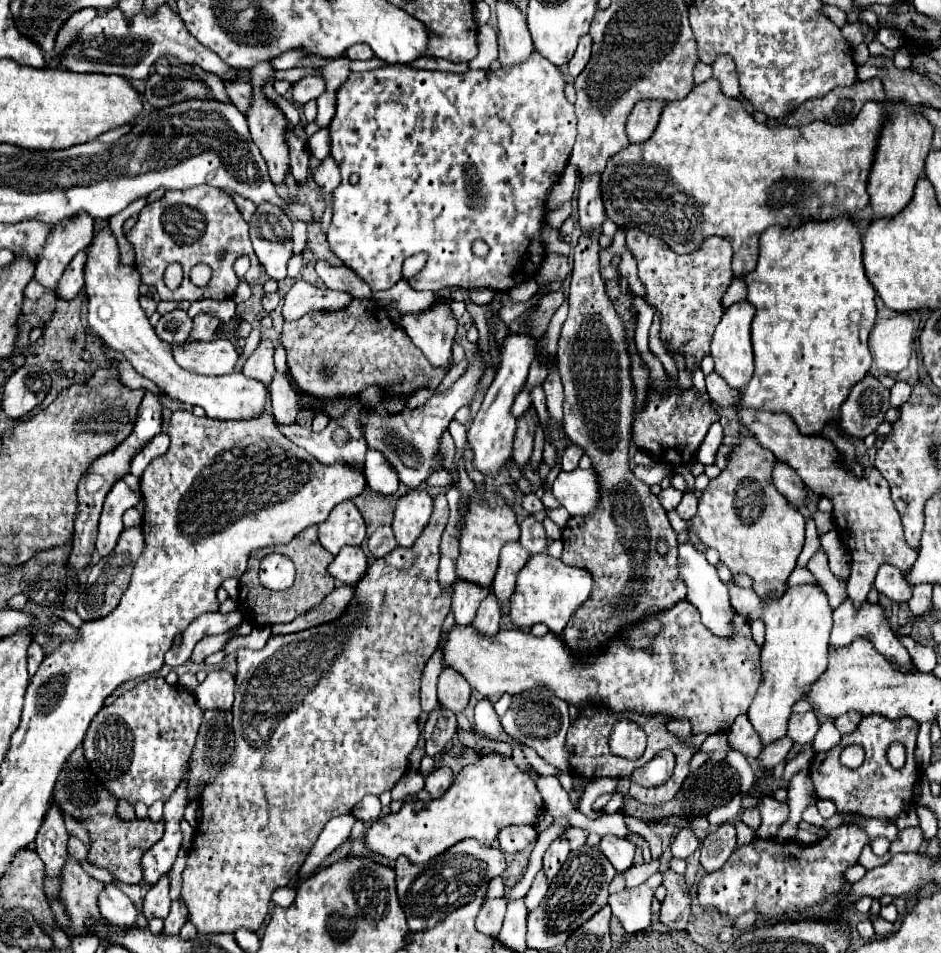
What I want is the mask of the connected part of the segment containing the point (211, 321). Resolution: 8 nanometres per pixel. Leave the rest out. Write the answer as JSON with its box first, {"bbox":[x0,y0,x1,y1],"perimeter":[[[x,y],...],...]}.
{"bbox":[188,313,218,343],"perimeter":[[[202,313],[202,315],[194,317],[194,327],[192,327],[192,335],[188,337],[188,343],[212,341],[216,327],[218,327],[218,319],[214,319],[212,315]]]}

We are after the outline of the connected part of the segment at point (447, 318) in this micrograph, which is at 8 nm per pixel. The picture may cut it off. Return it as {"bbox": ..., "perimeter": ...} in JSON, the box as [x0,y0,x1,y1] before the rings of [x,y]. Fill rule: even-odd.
{"bbox":[400,299,458,367],"perimeter":[[[440,299],[432,311],[420,311],[420,315],[400,315],[412,343],[426,355],[436,367],[446,367],[452,361],[452,341],[458,321],[452,315],[452,299]]]}

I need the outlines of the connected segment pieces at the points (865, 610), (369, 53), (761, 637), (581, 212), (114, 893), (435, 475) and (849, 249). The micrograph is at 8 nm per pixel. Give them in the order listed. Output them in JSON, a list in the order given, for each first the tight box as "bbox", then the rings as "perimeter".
[{"bbox":[830,597,912,669],"perimeter":[[[846,597],[844,603],[840,603],[836,609],[834,609],[834,629],[832,629],[832,635],[830,635],[830,645],[832,647],[846,647],[850,645],[856,637],[864,637],[868,641],[872,641],[872,645],[882,653],[886,655],[892,663],[896,663],[900,669],[906,669],[912,665],[912,659],[910,659],[910,653],[906,647],[902,647],[894,635],[894,631],[890,629],[888,625],[888,619],[884,615],[884,609],[882,605],[878,603],[868,603],[864,601],[860,607],[856,607],[852,603],[850,597]]]},{"bbox":[348,43,374,61],"perimeter":[[[362,43],[362,45],[352,45],[352,47],[348,49],[348,57],[350,57],[350,59],[362,59],[362,61],[368,61],[368,59],[374,57],[374,51],[372,51],[370,47],[366,47],[364,43]]]},{"bbox":[750,619,765,647],"perimeter":[[[757,619],[755,621],[752,621],[750,623],[751,626],[751,633],[754,641],[760,645],[760,647],[763,646],[765,641],[765,625],[762,620]]]},{"bbox":[578,175,604,233],"perimeter":[[[592,175],[582,181],[578,189],[578,223],[584,231],[598,231],[602,233],[604,223],[604,205],[600,195],[600,177]]]},{"bbox":[98,885,138,927],"perimeter":[[[106,885],[98,899],[98,905],[102,917],[112,927],[136,927],[138,909],[116,885]]]},{"bbox":[426,469,452,487],"perimeter":[[[444,469],[432,471],[432,475],[428,475],[428,479],[426,479],[426,485],[430,485],[430,487],[448,487],[450,483],[452,483],[452,477]]]},{"bbox":[740,215,876,435],"perimeter":[[[840,215],[830,221],[818,221],[818,219],[806,219],[798,227],[768,227],[760,235],[760,257],[754,271],[746,275],[748,283],[748,301],[756,307],[756,315],[752,321],[752,343],[754,343],[754,359],[756,359],[756,371],[752,381],[748,383],[748,389],[744,391],[740,399],[740,407],[746,409],[758,409],[758,411],[774,411],[774,413],[788,413],[798,429],[804,435],[816,435],[824,423],[836,421],[842,401],[848,397],[848,391],[854,383],[858,383],[870,369],[872,357],[868,351],[868,335],[876,323],[876,291],[866,279],[864,265],[862,265],[862,235],[856,227],[856,223],[848,215]]]}]

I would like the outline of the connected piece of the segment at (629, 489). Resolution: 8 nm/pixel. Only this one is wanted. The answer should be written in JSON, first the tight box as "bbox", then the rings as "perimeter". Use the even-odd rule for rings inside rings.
{"bbox":[558,233,686,655],"perimeter":[[[584,233],[574,249],[574,269],[572,269],[572,285],[570,285],[570,297],[568,297],[568,317],[562,325],[562,335],[560,335],[560,345],[558,345],[558,367],[560,367],[560,377],[564,385],[564,417],[562,417],[562,427],[568,439],[582,447],[584,453],[592,459],[592,467],[600,475],[600,485],[602,485],[602,503],[600,511],[592,513],[590,517],[572,517],[568,525],[562,531],[562,543],[564,543],[564,553],[562,561],[572,567],[584,567],[592,573],[594,577],[594,589],[588,597],[588,601],[582,603],[582,607],[572,615],[568,621],[568,627],[560,635],[564,643],[576,655],[584,655],[586,651],[596,649],[602,645],[606,639],[612,639],[616,631],[624,629],[630,623],[640,621],[644,615],[650,615],[654,611],[662,611],[672,607],[674,603],[682,601],[686,597],[686,587],[684,581],[678,575],[676,569],[676,553],[678,553],[678,541],[676,541],[676,531],[672,529],[668,515],[664,507],[660,505],[658,497],[650,491],[648,485],[638,481],[630,467],[628,467],[628,441],[630,441],[630,425],[632,425],[632,379],[628,373],[630,359],[626,351],[626,335],[622,321],[614,309],[614,303],[606,291],[606,283],[600,275],[600,265],[598,265],[598,235],[596,233]],[[654,531],[654,575],[642,577],[634,571],[632,563],[632,551],[640,549],[640,541],[648,539]],[[658,539],[664,539],[668,545],[666,555],[658,555],[656,543]]]}

